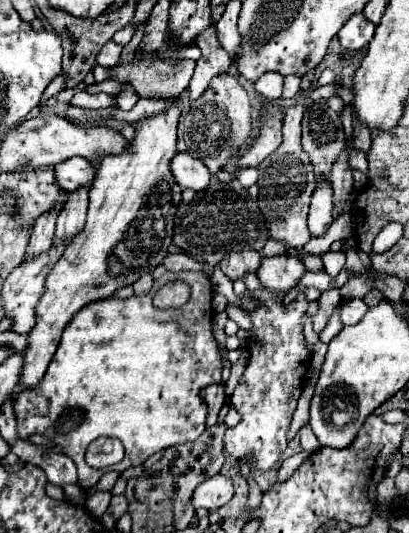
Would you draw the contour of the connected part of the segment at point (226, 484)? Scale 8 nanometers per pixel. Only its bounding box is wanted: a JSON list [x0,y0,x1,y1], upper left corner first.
[192,475,234,509]

